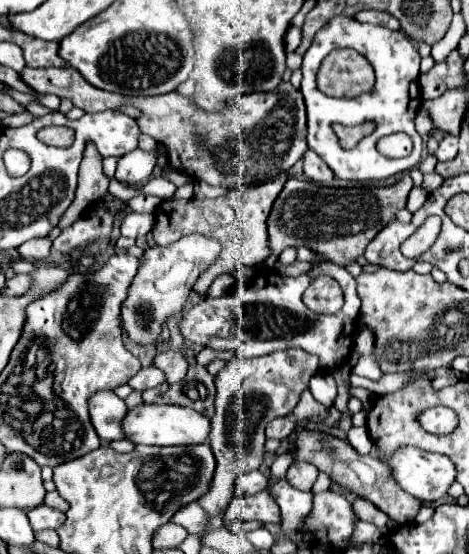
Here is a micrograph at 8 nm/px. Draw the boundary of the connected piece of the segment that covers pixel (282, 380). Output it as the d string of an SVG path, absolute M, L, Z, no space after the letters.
M301 348L277 350L259 358L235 356L217 374L215 386L215 420L211 418L209 444L217 460L217 470L211 490L199 500L209 516L229 506L233 498L233 482L237 476L257 470L263 458L265 426L267 422L291 414L299 394L309 386L309 378L319 372L319 358L303 352Z

